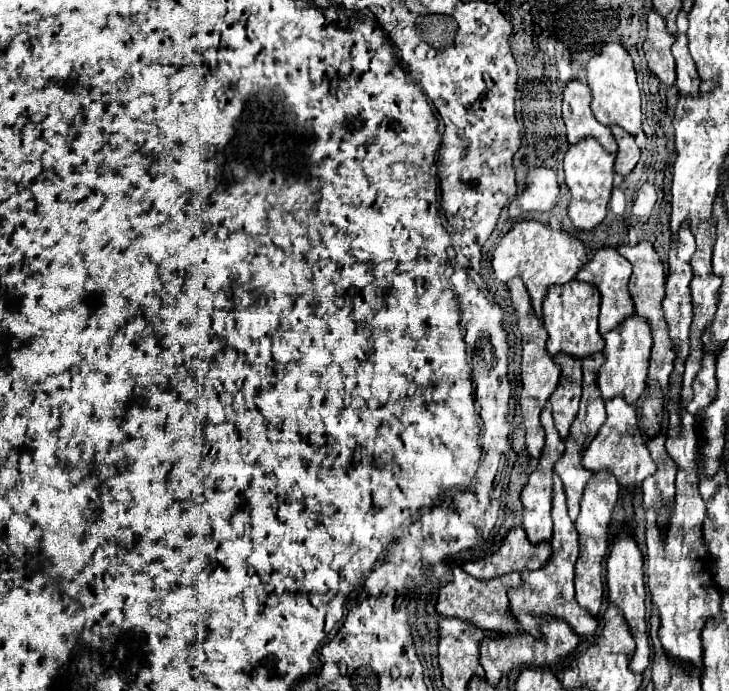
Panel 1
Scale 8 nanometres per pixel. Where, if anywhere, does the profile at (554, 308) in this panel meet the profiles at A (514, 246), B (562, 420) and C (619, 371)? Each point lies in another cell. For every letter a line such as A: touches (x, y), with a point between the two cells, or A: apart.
A: touches (547, 292)
B: touches (569, 355)
C: touches (603, 341)

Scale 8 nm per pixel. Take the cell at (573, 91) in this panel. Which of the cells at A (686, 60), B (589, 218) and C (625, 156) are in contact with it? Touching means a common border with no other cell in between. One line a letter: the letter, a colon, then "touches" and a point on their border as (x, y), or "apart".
A: apart
B: touches (597, 141)
C: touches (614, 138)

